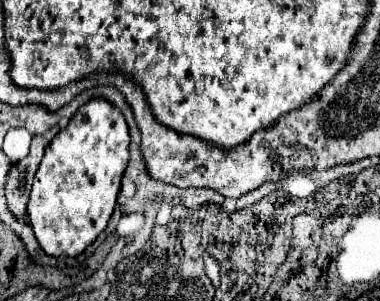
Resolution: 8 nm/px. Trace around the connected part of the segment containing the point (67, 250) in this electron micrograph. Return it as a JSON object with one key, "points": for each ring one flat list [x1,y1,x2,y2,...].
{"points":[[92,99,82,105,68,127,50,141,34,175,26,209,30,227,44,253,76,257,106,229,130,159,128,143,130,135,124,115,106,99]]}

